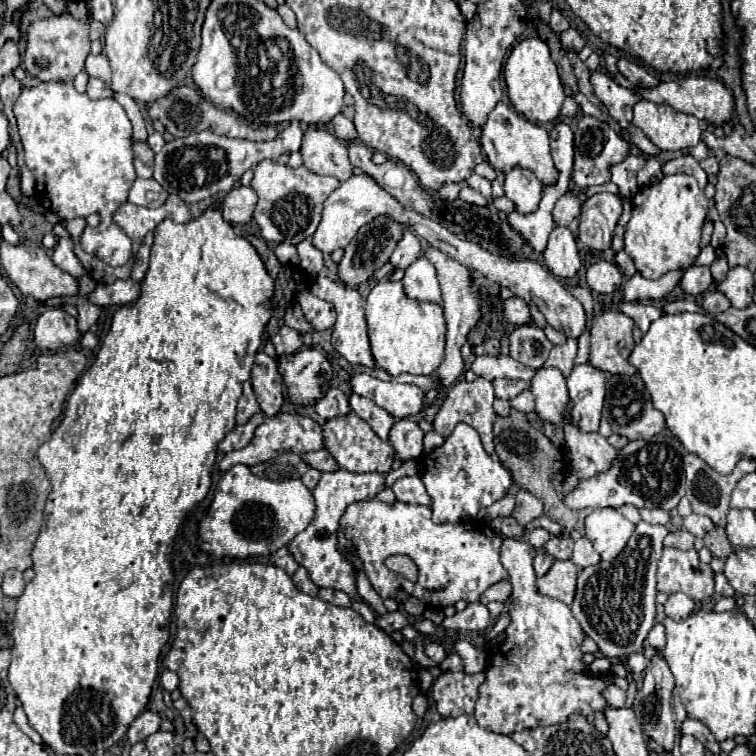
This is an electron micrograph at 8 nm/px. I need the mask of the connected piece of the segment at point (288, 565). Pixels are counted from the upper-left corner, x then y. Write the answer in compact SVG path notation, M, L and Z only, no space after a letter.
M281 548L281 550L277 550L273 554L273 564L279 566L279 568L283 568L289 576L293 576L293 572L299 568L299 564L295 562L295 558L289 554L287 548Z

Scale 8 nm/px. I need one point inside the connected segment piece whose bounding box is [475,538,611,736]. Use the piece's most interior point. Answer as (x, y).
(541, 680)

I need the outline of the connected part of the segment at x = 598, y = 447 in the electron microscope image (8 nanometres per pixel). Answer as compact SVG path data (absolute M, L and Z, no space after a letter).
M569 402L565 418L563 418L565 462L577 478L587 480L595 476L597 472L607 470L613 458L617 456L617 450L599 432L579 430L571 420L571 408L573 404Z

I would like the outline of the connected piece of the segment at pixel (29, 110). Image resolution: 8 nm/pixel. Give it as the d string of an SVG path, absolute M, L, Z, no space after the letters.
M43 82L33 88L23 88L21 96L15 102L15 118L19 124L19 136L25 148L25 164L33 172L37 186L35 194L39 202L59 214L63 220L71 220L77 216L99 214L101 222L97 226L97 238L101 236L103 242L97 244L97 254L109 266L123 266L131 258L131 240L125 240L123 230L113 222L115 210L127 200L129 188L135 182L135 168L133 168L133 140L131 140L131 122L123 110L123 106L113 100L91 100L87 94L81 94L73 88L71 82Z

